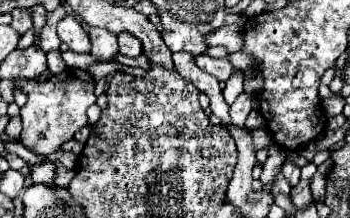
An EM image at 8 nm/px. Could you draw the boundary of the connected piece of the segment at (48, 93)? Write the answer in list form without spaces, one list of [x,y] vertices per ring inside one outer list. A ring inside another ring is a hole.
[[[66,69],[60,75],[52,75],[44,83],[36,83],[32,79],[18,79],[16,87],[20,87],[28,95],[26,105],[20,109],[24,125],[20,141],[38,155],[50,155],[60,151],[62,145],[70,141],[78,129],[88,125],[86,109],[96,103],[94,79],[88,71],[82,69]]]

